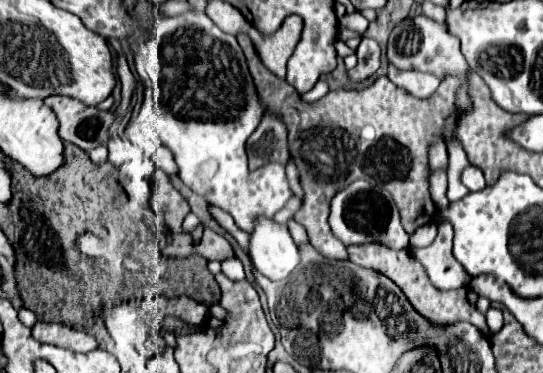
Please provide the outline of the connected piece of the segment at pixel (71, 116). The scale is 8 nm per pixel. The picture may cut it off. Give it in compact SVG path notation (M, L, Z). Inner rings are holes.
M48 96L44 104L54 110L58 118L58 136L72 142L86 152L98 144L108 142L108 128L114 120L112 112L90 108L70 96Z

